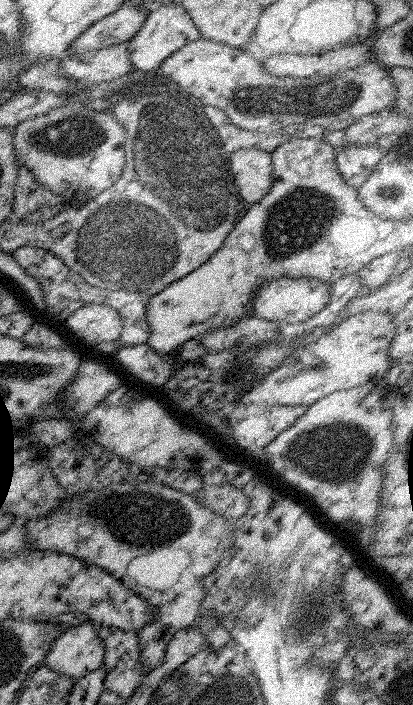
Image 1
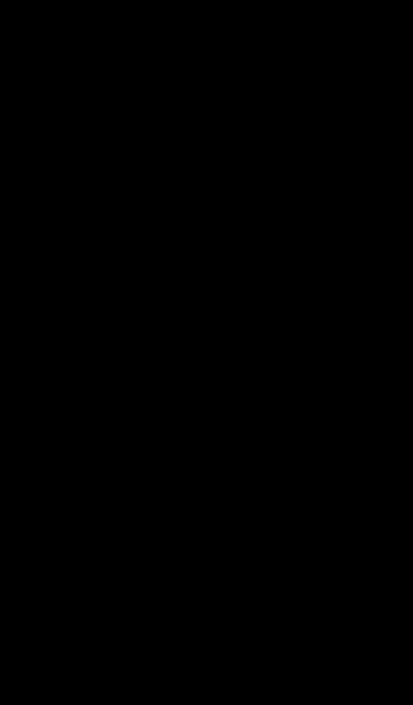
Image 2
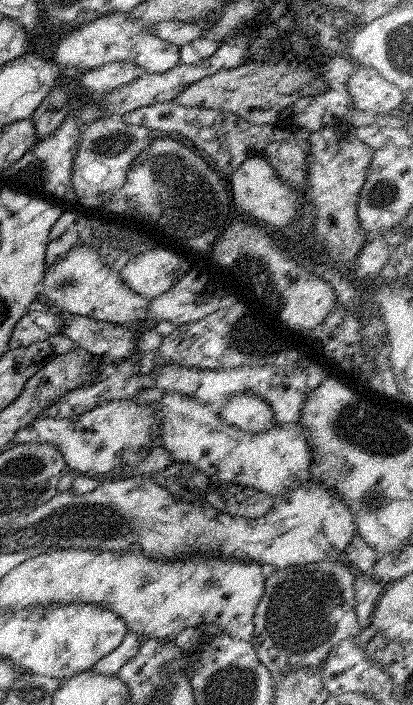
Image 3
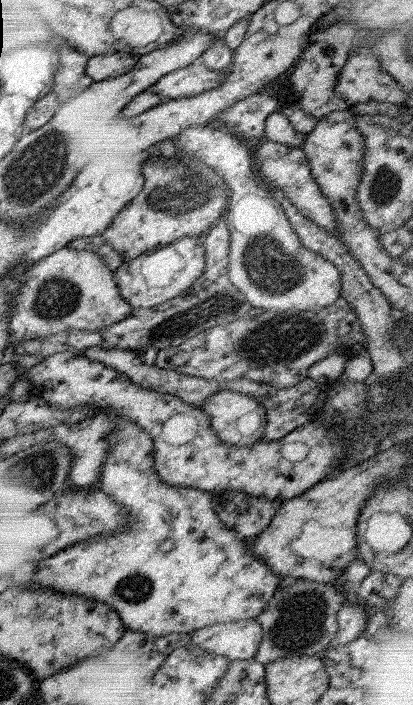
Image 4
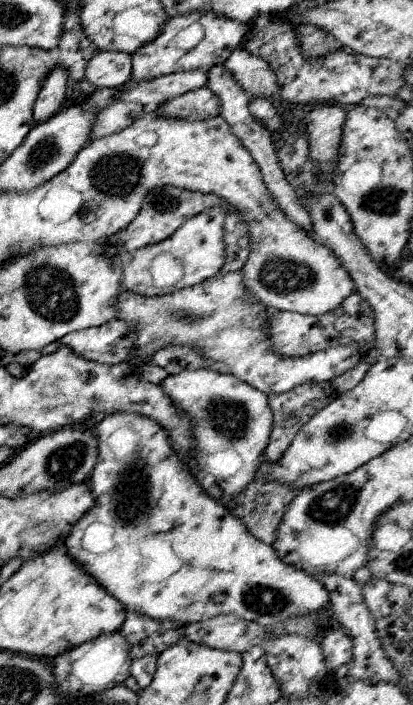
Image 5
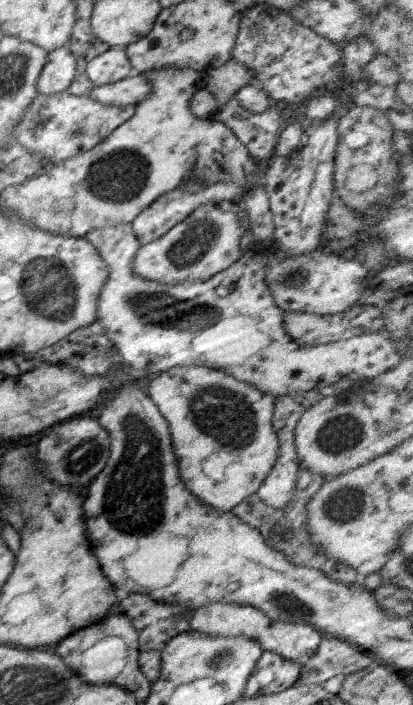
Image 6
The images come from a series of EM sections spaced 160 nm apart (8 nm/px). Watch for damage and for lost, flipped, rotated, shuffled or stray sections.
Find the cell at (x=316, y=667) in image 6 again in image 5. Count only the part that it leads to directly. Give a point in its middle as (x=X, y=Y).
(x=337, y=648)

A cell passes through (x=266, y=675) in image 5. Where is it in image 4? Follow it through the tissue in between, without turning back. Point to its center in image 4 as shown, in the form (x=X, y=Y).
(x=239, y=700)

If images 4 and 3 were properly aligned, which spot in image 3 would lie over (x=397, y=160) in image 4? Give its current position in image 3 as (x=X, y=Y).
(x=392, y=170)

